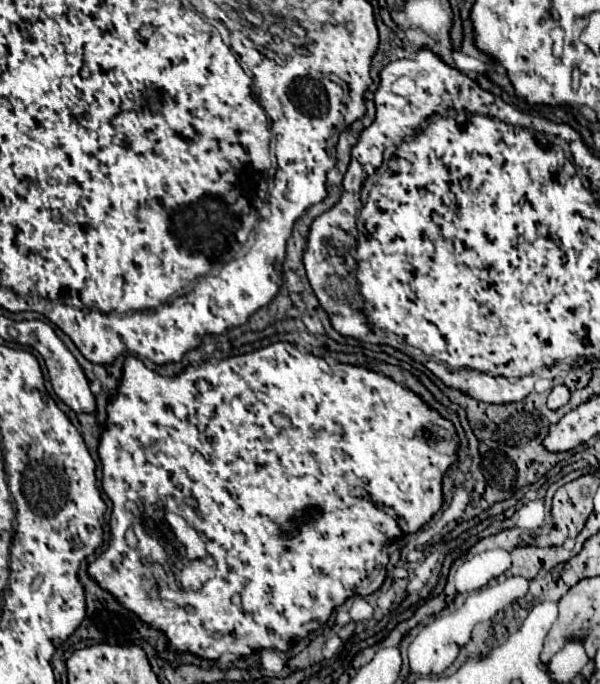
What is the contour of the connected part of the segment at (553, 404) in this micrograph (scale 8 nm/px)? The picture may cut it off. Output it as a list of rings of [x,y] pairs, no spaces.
[[[557,385],[557,387],[551,391],[549,399],[547,399],[547,407],[555,411],[555,409],[561,409],[567,401],[569,401],[569,389],[567,389],[565,385]]]

